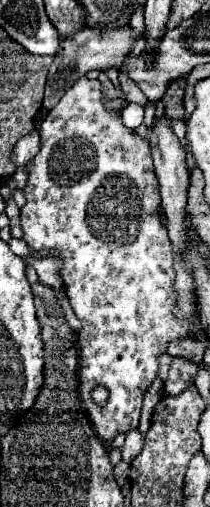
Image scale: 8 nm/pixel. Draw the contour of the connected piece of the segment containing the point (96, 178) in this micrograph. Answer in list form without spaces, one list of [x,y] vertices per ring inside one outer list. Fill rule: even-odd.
[[[81,76],[69,90],[67,94],[59,100],[59,104],[47,114],[47,118],[41,124],[41,146],[39,154],[27,164],[29,166],[29,182],[23,188],[27,204],[21,210],[21,228],[23,228],[23,240],[39,254],[45,254],[49,258],[57,258],[61,262],[59,272],[65,284],[65,292],[69,296],[69,302],[73,306],[75,316],[81,320],[81,330],[77,334],[77,348],[79,348],[79,396],[83,400],[83,408],[89,412],[91,424],[97,432],[97,436],[111,444],[119,432],[129,432],[139,426],[141,418],[141,406],[143,406],[143,396],[145,390],[153,384],[159,372],[159,356],[167,352],[169,344],[179,338],[187,338],[191,332],[191,324],[183,322],[175,316],[175,292],[173,292],[173,280],[175,280],[175,270],[173,270],[173,250],[171,242],[167,236],[167,228],[159,220],[159,184],[155,178],[153,170],[153,160],[151,160],[151,146],[145,138],[139,138],[133,134],[133,130],[125,128],[121,122],[121,116],[111,114],[103,106],[103,94],[101,94],[101,84],[99,80],[89,80]],[[95,386],[105,386],[109,390],[109,402],[101,408],[95,402],[91,402],[91,390]]]

